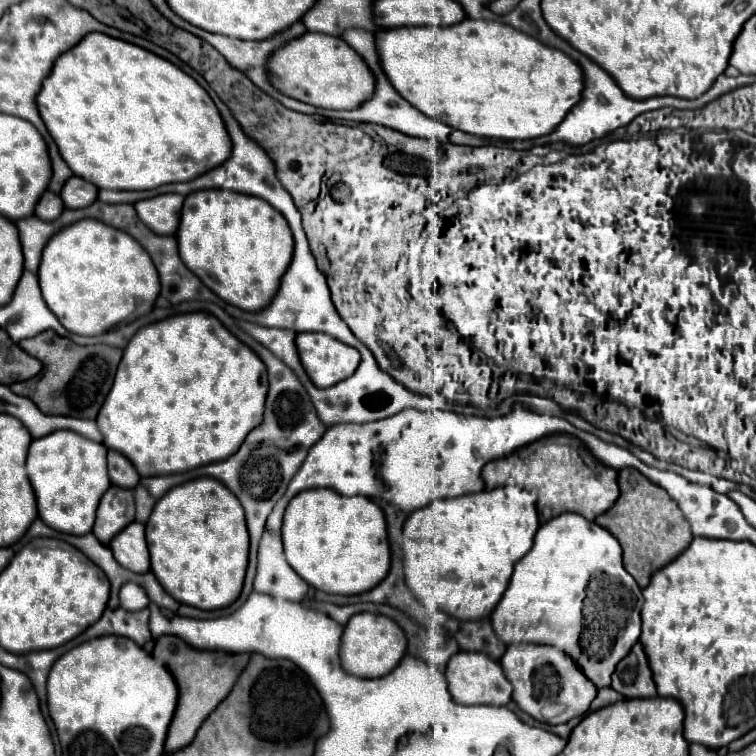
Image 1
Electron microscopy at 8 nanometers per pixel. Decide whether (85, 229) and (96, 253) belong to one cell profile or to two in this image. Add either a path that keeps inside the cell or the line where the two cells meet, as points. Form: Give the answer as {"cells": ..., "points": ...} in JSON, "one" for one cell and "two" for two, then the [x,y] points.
{"cells":"one","points":[[87,242]]}

